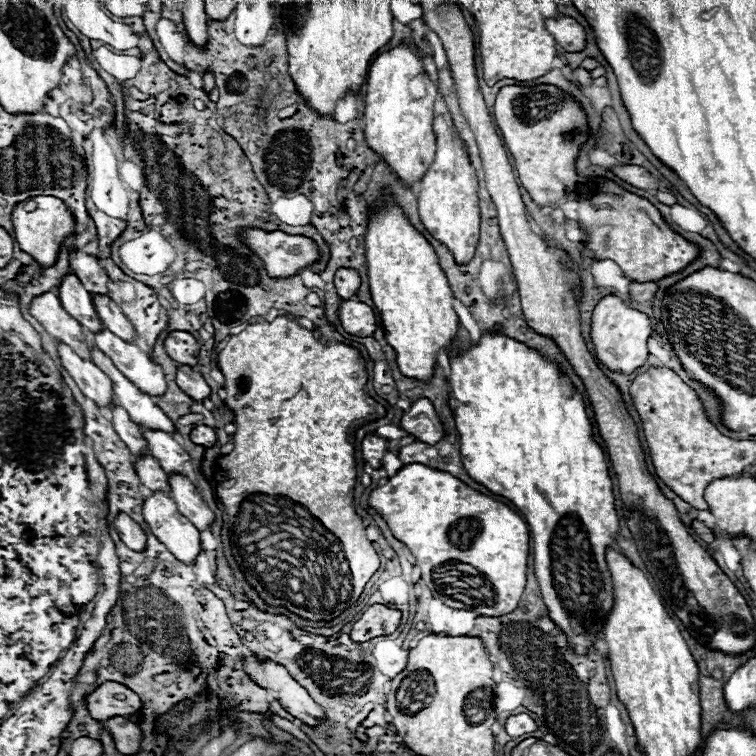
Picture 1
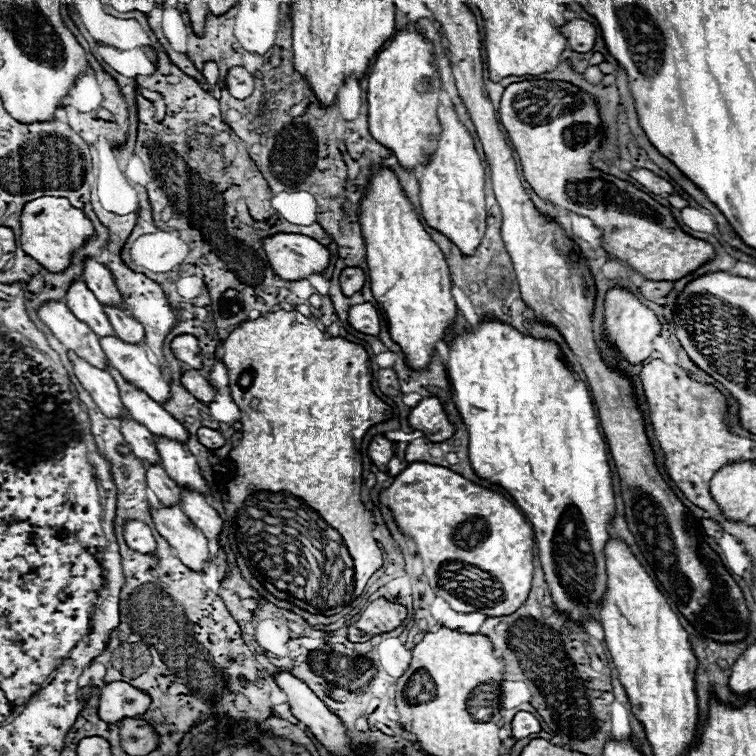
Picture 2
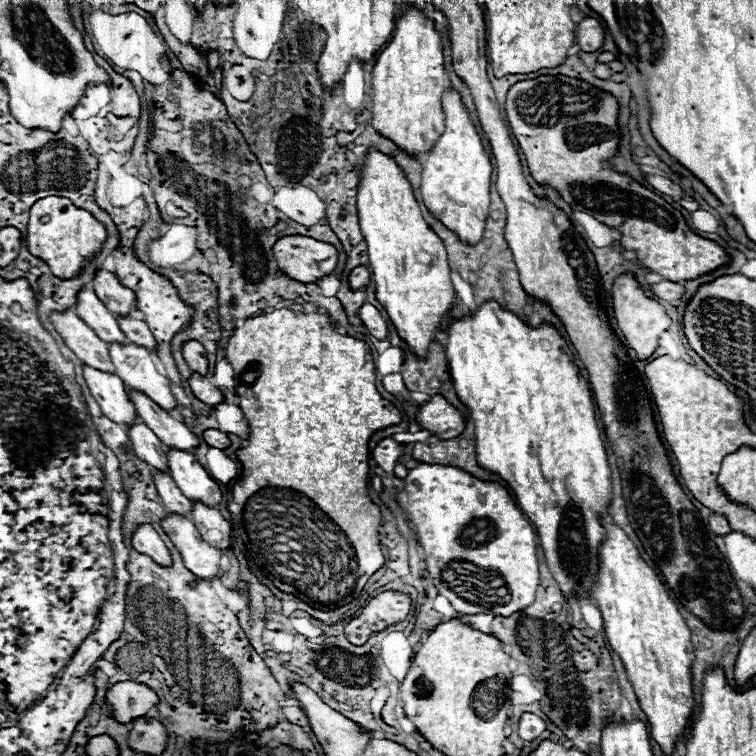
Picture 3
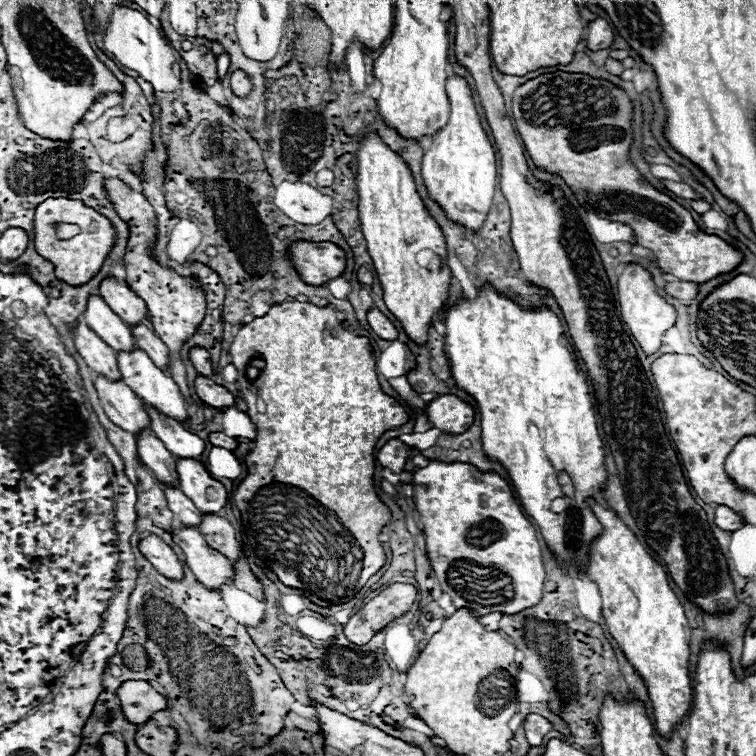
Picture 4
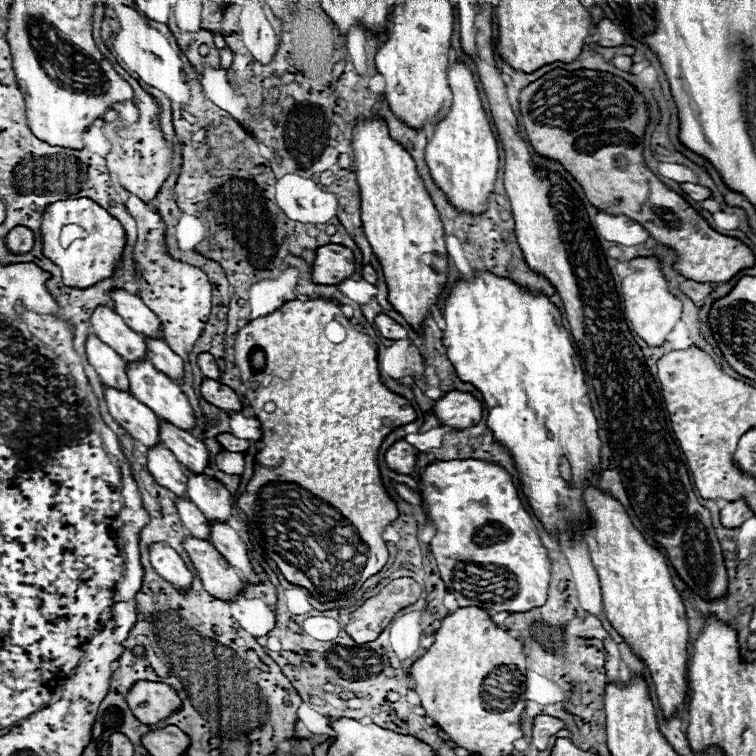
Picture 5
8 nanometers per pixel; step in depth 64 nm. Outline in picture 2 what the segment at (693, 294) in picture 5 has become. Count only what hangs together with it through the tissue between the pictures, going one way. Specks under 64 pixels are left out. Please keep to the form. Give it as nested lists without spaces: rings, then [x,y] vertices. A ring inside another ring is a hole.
[[[662,280],[662,282],[646,282],[646,284],[640,286],[640,294],[644,298],[648,298],[648,300],[658,300],[662,296],[668,296],[672,290],[674,290],[674,284],[666,282],[666,280]]]

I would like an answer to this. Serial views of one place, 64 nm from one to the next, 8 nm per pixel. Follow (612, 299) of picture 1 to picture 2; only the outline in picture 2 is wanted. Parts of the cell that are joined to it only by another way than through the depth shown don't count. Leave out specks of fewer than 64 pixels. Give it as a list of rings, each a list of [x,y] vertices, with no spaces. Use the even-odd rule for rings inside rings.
[[[614,286],[612,290],[606,293],[606,304],[604,306],[606,306],[606,312],[604,312],[606,314],[604,316],[604,334],[606,334],[606,340],[630,364],[644,362],[652,354],[652,350],[654,350],[654,338],[662,332],[660,318],[654,314],[654,310],[644,306],[636,294],[632,294],[630,290],[624,290],[620,286]]]

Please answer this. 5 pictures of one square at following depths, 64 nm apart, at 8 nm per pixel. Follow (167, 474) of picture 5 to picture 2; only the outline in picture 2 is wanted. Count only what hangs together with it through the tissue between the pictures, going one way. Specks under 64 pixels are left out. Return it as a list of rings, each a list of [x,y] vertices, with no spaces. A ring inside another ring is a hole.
[[[122,416],[120,418],[120,432],[124,434],[124,440],[128,442],[128,446],[136,454],[136,458],[140,458],[142,462],[148,462],[148,464],[160,464],[162,458],[156,450],[154,434],[144,424],[138,424],[136,420]]]

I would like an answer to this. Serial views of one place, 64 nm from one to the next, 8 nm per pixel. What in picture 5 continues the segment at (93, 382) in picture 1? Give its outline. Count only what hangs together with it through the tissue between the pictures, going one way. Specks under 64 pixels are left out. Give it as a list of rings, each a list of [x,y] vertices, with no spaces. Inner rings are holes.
[[[106,386],[104,398],[112,418],[140,444],[152,448],[160,444],[160,418],[128,392]]]

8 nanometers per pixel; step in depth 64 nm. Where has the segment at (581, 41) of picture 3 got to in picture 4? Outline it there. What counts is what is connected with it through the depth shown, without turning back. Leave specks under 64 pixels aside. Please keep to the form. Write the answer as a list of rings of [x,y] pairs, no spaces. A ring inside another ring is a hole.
[[[598,18],[598,20],[590,22],[588,34],[586,34],[586,44],[588,44],[590,50],[610,48],[614,38],[616,38],[616,30],[604,18]]]

